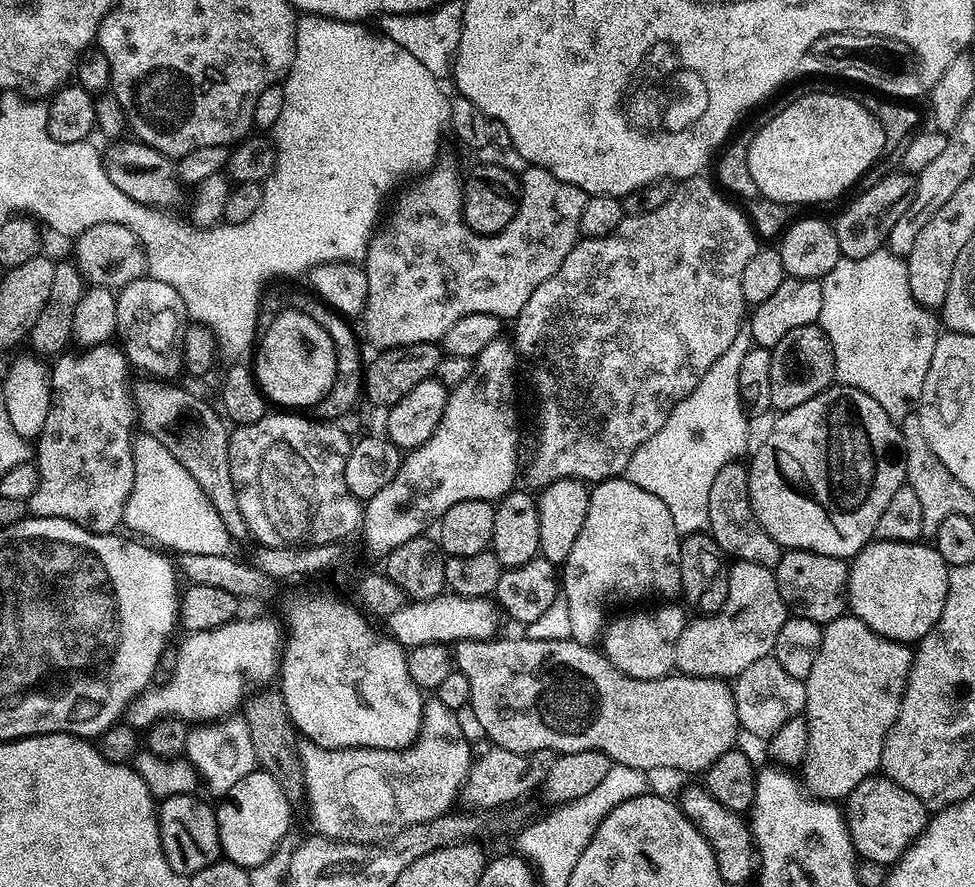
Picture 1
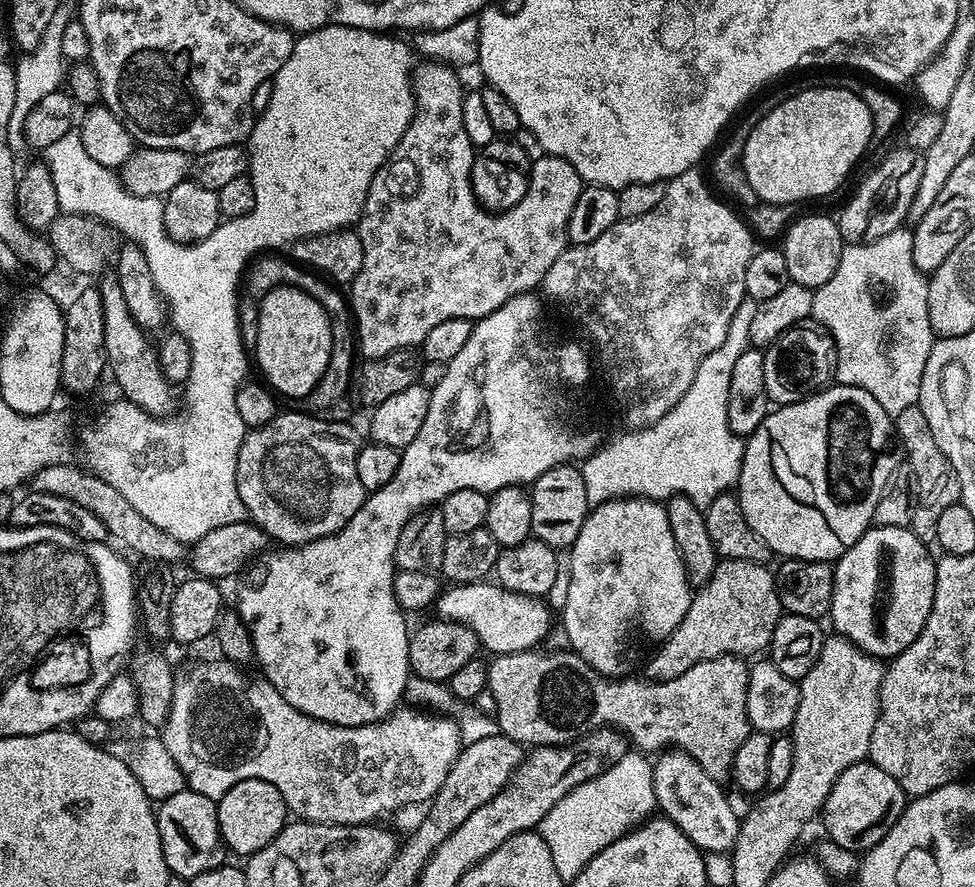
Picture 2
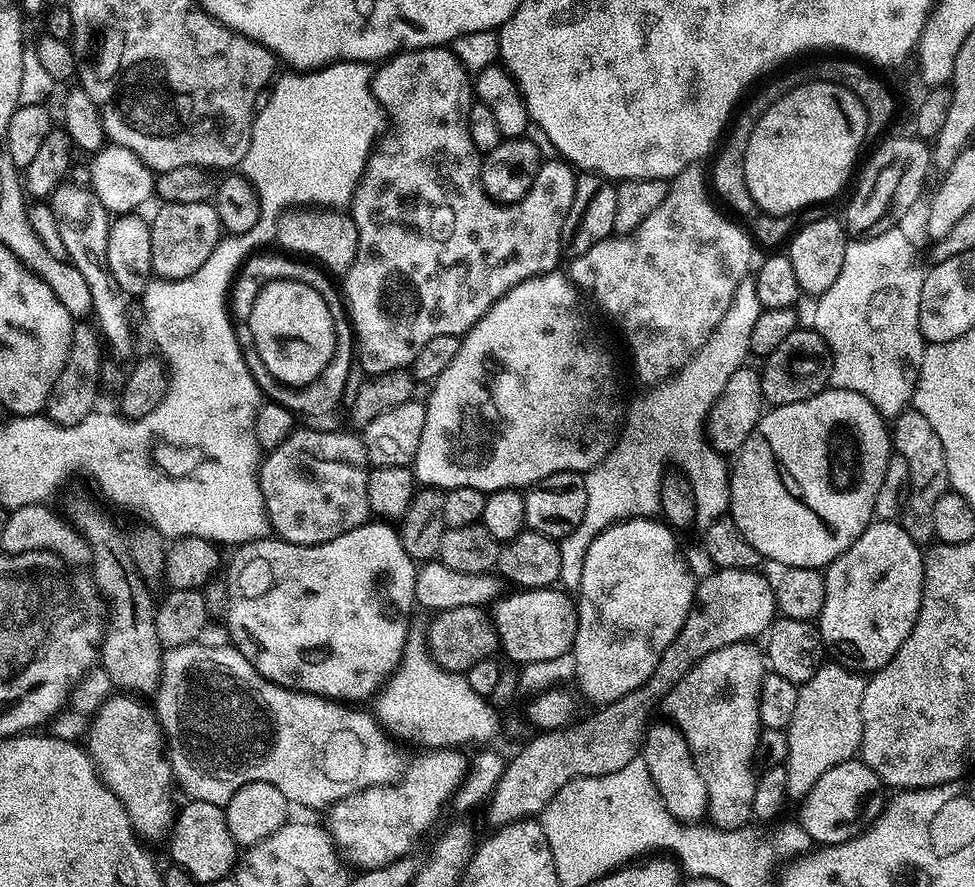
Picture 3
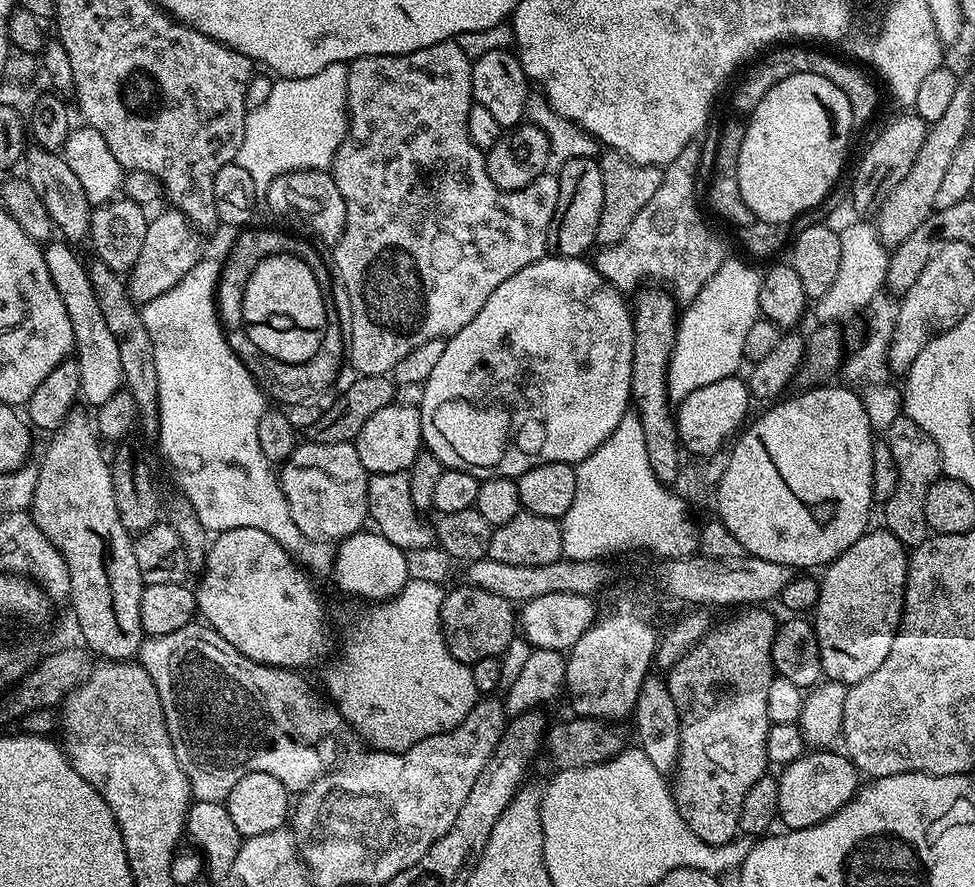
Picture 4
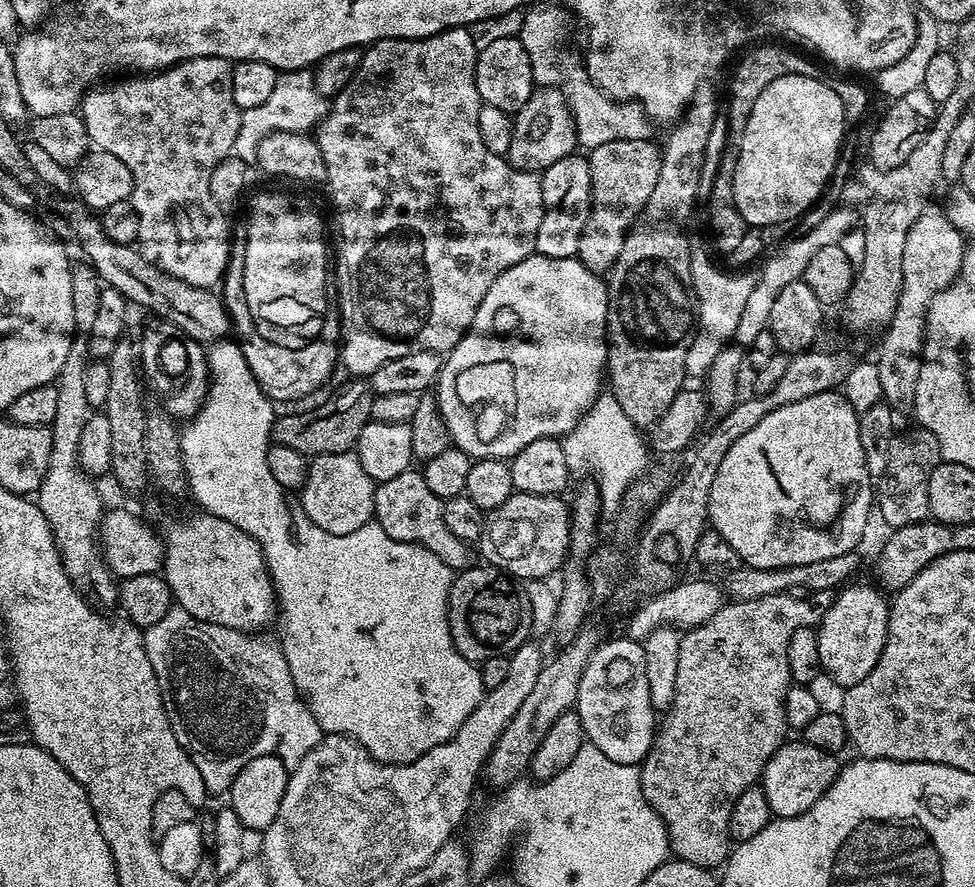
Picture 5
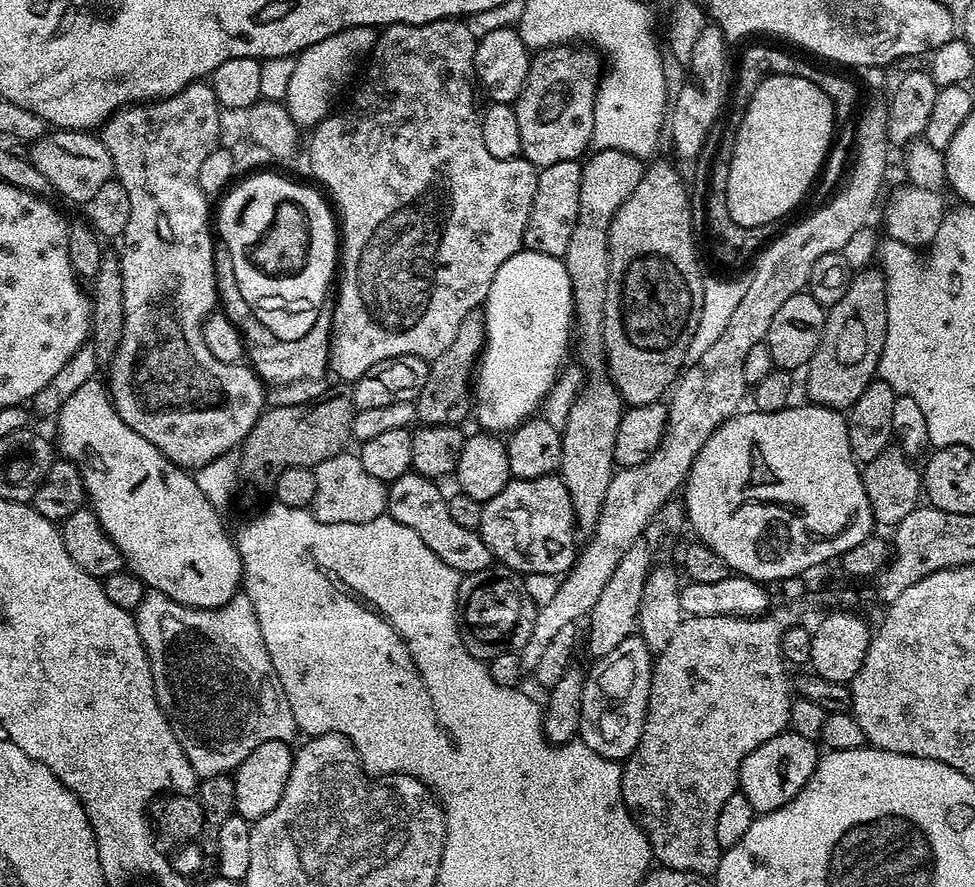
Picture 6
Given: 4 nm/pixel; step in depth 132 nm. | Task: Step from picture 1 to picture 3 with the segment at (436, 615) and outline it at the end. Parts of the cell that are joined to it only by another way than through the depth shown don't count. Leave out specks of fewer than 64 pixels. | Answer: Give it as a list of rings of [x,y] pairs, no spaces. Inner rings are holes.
[[[555,587],[529,588],[516,590],[513,593],[513,596],[501,595],[490,612],[502,652],[505,652],[516,663],[516,666],[542,662],[543,659],[555,658],[569,652],[572,643],[576,641],[576,605],[573,597],[568,597],[571,595],[567,591],[557,590]]]

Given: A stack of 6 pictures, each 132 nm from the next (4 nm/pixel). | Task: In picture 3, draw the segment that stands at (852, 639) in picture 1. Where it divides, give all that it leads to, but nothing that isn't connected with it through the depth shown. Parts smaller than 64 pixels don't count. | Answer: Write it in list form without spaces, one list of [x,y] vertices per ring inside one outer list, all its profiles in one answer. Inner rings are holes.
[[[825,662],[804,684],[799,685],[798,703],[794,705],[794,718],[787,726],[787,760],[824,760],[824,769],[830,770],[842,762],[853,759],[859,753],[862,742],[862,718],[860,703],[866,698],[865,677],[845,668],[839,662]]]

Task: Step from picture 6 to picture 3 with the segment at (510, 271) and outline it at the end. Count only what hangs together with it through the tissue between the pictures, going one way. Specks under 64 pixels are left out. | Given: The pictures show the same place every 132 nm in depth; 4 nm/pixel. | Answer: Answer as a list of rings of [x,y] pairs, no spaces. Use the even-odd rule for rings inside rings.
[[[553,270],[545,274],[545,276],[535,276],[530,278],[526,282],[522,282],[518,286],[514,286],[510,291],[500,299],[496,305],[493,306],[489,312],[482,317],[482,319],[473,326],[470,331],[465,332],[461,342],[458,354],[454,354],[454,362],[450,362],[445,368],[439,369],[437,380],[434,380],[432,384],[432,394],[426,401],[426,426],[422,426],[422,442],[418,442],[418,454],[414,461],[414,480],[417,485],[425,488],[438,488],[441,490],[447,490],[449,488],[461,488],[462,486],[470,486],[474,490],[482,490],[483,492],[497,492],[503,488],[515,488],[517,490],[527,489],[533,484],[537,484],[542,478],[546,478],[550,474],[558,474],[559,472],[579,472],[581,474],[588,473],[591,468],[598,462],[602,462],[602,458],[606,458],[606,454],[612,449],[613,444],[616,442],[618,435],[618,425],[622,420],[622,408],[620,412],[620,388],[616,385],[616,368],[612,365],[612,360],[608,357],[608,352],[602,345],[596,341],[594,333],[588,329],[588,324],[584,320],[580,320],[580,304],[576,301],[578,292],[575,287],[571,286],[571,283],[567,280],[565,275],[562,275],[559,271]]]

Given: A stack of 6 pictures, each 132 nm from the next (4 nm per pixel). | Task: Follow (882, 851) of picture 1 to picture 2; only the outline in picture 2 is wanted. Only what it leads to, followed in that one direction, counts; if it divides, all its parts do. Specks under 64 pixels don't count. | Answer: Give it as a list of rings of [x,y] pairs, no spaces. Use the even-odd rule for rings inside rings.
[[[865,758],[854,766],[842,770],[838,782],[830,790],[822,809],[822,821],[827,839],[838,842],[846,850],[857,854],[870,851],[896,825],[904,813],[906,794],[886,770],[874,766]]]

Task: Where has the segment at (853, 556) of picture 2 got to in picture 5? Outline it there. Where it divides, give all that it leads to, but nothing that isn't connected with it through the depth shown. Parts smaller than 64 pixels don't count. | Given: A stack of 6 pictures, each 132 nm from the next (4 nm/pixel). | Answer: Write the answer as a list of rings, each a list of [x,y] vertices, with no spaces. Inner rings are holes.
[[[854,583],[841,587],[833,595],[832,605],[828,607],[816,628],[823,675],[829,676],[834,683],[841,684],[841,689],[844,690],[862,682],[862,678],[866,678],[866,674],[874,670],[874,662],[878,662],[882,654],[882,646],[888,633],[890,604],[885,593],[875,583]]]

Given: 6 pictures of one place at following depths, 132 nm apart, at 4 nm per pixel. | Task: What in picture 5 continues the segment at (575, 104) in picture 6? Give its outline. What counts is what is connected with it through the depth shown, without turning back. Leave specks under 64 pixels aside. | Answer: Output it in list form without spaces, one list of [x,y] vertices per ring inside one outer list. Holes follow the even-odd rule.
[[[536,88],[530,102],[515,113],[507,161],[523,172],[542,174],[558,158],[566,158],[577,151],[576,127],[572,111],[557,88]]]

